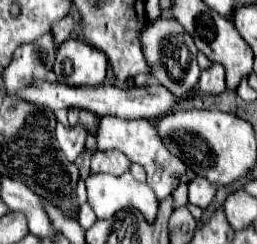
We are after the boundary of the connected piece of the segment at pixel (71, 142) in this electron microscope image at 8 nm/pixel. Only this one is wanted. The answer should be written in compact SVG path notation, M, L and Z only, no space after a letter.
M58 123L58 127L56 127L56 139L58 139L60 149L62 149L62 153L66 155L66 159L68 159L68 161L74 161L74 159L82 153L82 149L84 149L86 131L84 131L84 127L80 127L80 125L66 129L64 125Z

